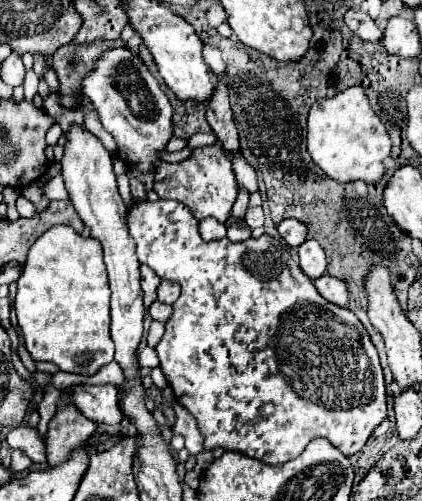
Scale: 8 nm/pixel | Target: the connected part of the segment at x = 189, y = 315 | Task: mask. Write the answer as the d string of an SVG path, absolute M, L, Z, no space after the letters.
M138 200L134 202L128 208L128 230L136 242L136 254L138 254L140 264L148 264L160 278L178 282L182 286L182 294L174 302L174 314L166 322L166 332L156 346L156 354L160 360L160 368L168 384L174 390L176 400L182 406L186 406L186 410L190 410L192 416L198 420L198 428L204 434L206 450L214 450L216 446L222 446L224 450L238 450L262 462L282 464L298 456L310 440L320 438L320 436L330 440L330 444L334 444L346 456L352 456L364 448L372 430L386 418L386 388L384 388L382 368L378 362L378 352L374 344L370 342L368 332L364 330L362 322L348 308L340 308L324 300L318 294L312 280L300 270L298 264L294 264L290 252L284 250L284 246L278 240L274 240L268 234L262 234L260 238L250 238L244 242L230 242L228 238L222 238L216 242L204 242L198 234L198 220L190 212L190 208L174 200L156 200L156 202Z

